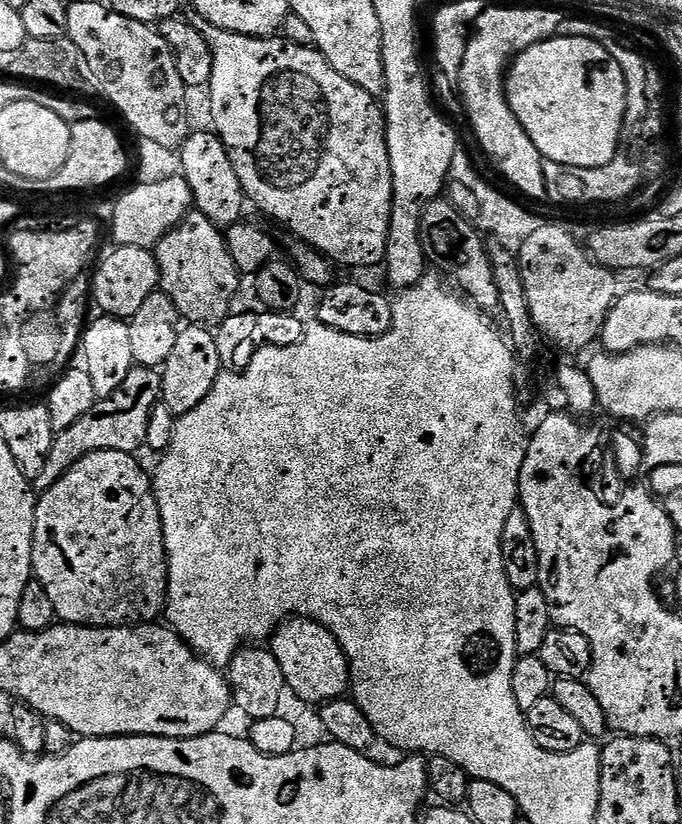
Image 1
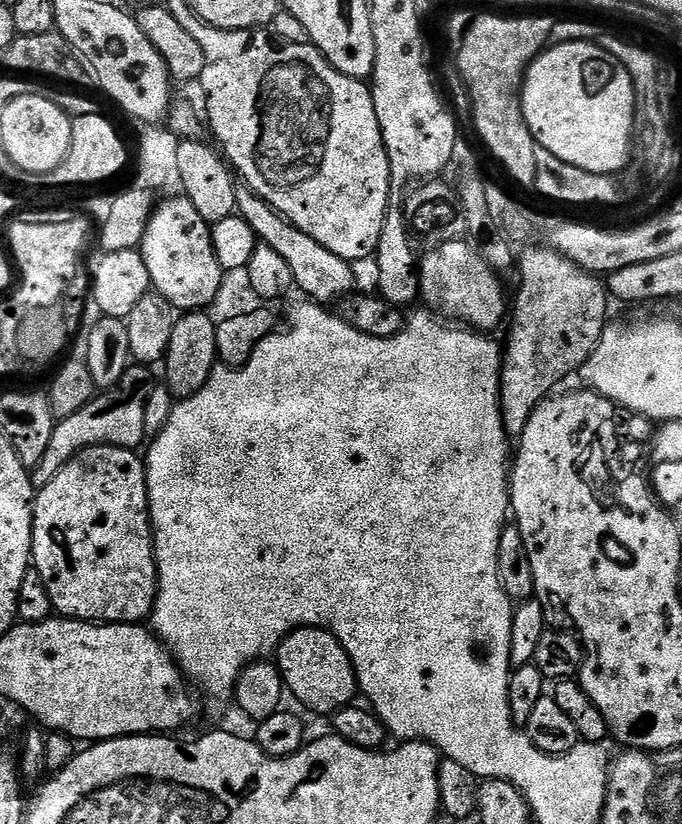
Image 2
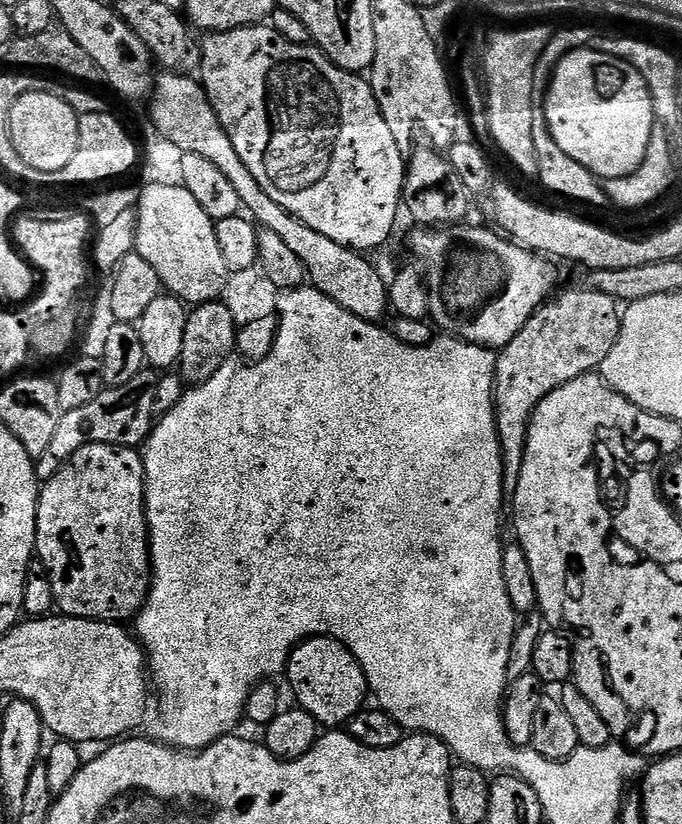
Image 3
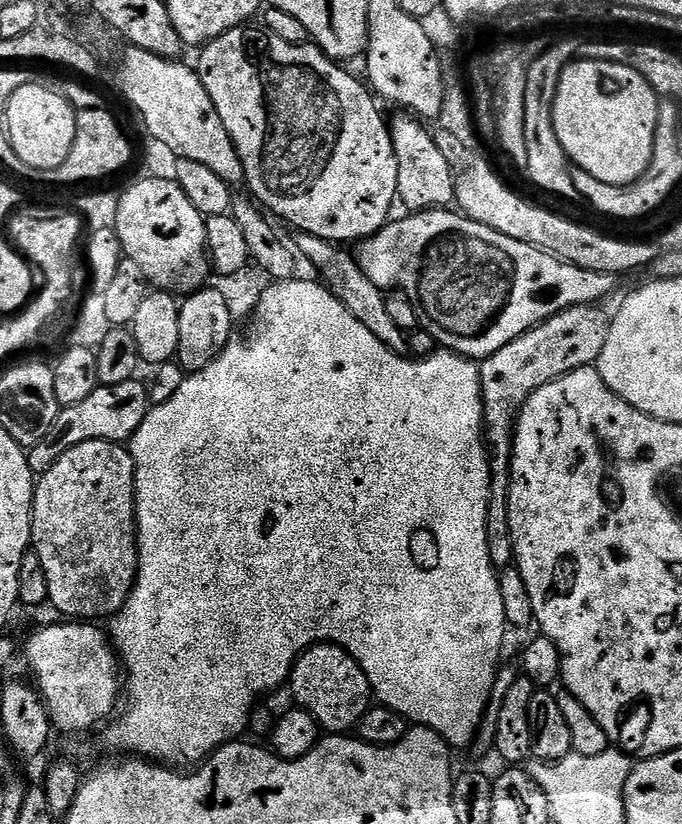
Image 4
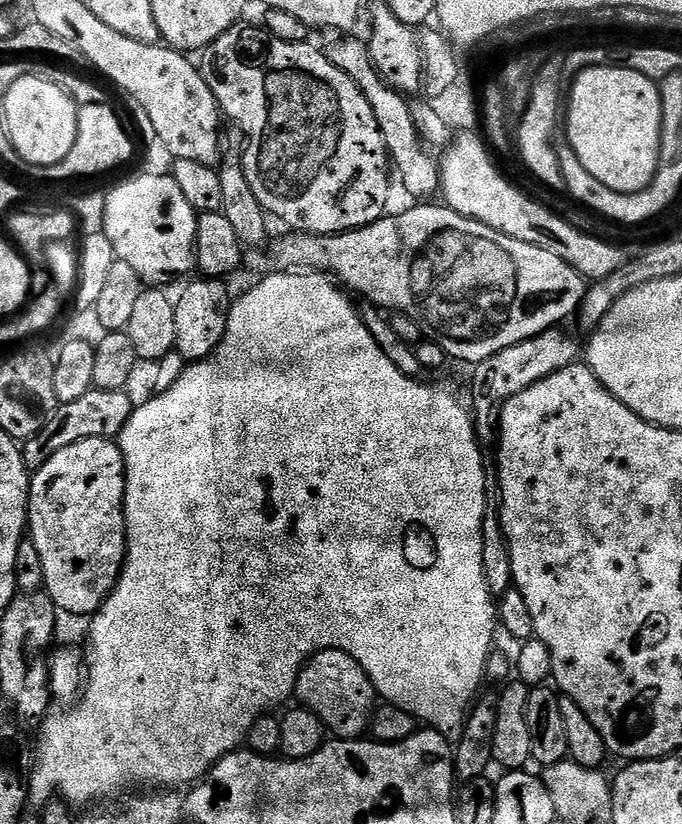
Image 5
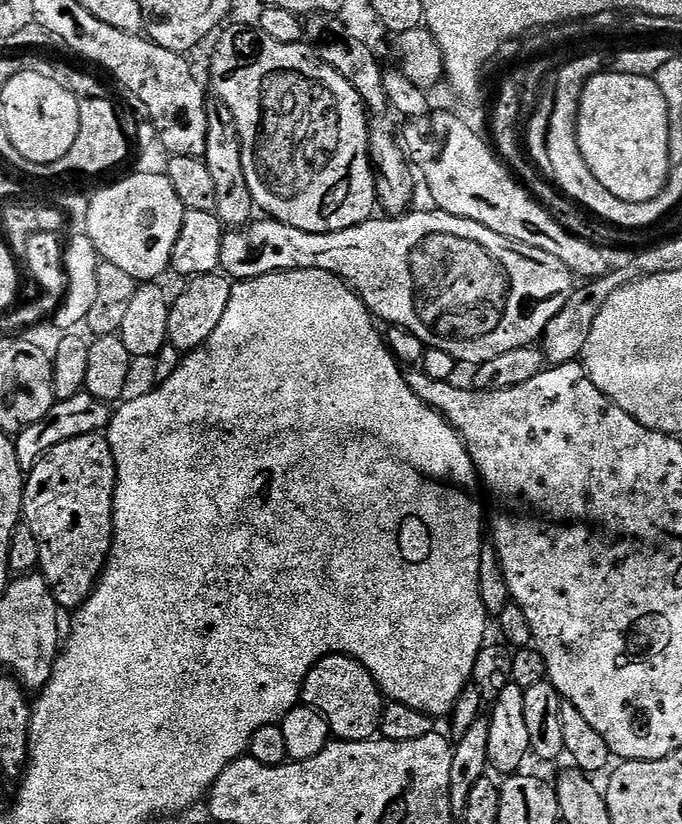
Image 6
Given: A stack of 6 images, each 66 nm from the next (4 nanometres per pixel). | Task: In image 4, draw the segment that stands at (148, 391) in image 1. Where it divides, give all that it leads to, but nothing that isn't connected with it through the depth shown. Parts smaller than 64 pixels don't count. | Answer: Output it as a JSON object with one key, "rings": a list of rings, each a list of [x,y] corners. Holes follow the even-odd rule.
{"rings":[[[133,378],[121,384],[105,384],[94,390],[90,398],[85,398],[69,408],[61,408],[58,418],[54,418],[54,426],[50,426],[50,434],[42,438],[28,452],[28,465],[34,474],[43,474],[74,446],[82,446],[82,442],[91,440],[108,440],[111,444],[124,444],[131,441],[133,434],[142,426],[150,407],[148,399],[149,385]]]}

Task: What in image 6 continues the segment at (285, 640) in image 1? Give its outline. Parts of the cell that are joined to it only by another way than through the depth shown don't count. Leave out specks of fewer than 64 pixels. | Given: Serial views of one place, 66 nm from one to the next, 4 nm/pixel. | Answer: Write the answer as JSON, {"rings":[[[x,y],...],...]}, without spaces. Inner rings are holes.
{"rings":[[[327,656],[306,674],[300,698],[305,708],[312,708],[330,726],[336,740],[370,740],[380,731],[380,719],[386,697],[373,676],[354,658]]]}

